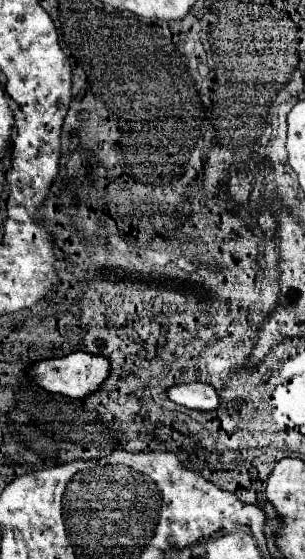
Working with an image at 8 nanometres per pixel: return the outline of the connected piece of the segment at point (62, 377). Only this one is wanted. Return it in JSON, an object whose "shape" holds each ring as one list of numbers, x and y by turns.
{"shape":[[77,351,77,353,69,353,65,357,37,361,37,365,33,365,33,369,29,369,29,377,33,377,33,383,37,383,39,387,43,387,49,393,61,393,61,395,67,395,73,399,81,399,81,397,93,393,109,377,109,361,99,355]]}

